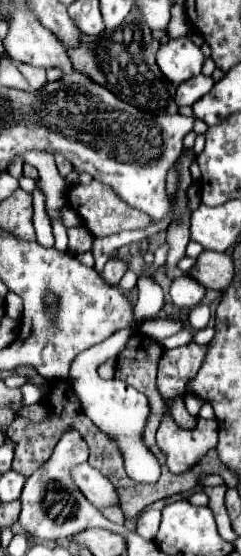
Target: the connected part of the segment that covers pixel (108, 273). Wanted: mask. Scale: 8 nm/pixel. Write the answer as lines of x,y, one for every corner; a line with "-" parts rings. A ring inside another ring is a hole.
112,260
112,262
106,262
106,266
104,266
104,270
102,270
100,276
102,276
102,280
104,280
106,284
118,286
118,282
120,282
120,278
124,276
126,268
128,268
126,262
122,262
122,260

